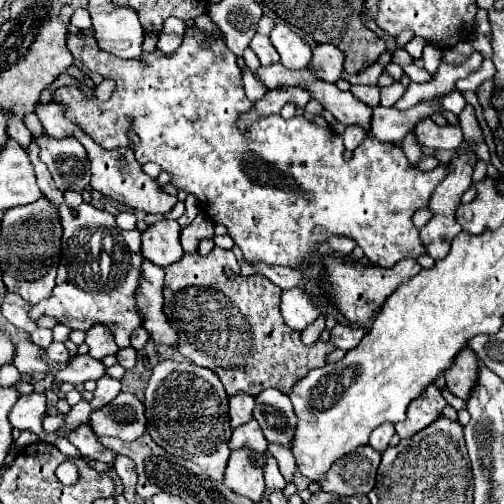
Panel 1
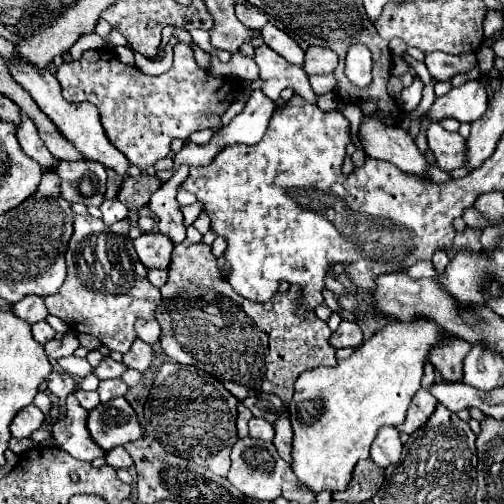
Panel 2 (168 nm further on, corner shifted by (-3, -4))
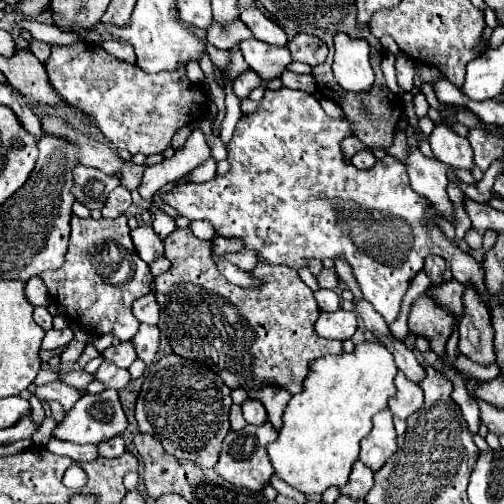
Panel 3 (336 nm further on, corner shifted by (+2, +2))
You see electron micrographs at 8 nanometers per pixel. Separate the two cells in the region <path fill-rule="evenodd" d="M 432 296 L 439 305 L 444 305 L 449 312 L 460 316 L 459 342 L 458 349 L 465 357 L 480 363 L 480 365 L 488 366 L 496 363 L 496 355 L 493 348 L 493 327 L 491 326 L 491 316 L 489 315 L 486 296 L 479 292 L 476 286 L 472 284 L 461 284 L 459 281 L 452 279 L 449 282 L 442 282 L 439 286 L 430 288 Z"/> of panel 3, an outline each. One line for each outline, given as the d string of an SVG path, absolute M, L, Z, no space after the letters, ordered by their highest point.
M455 279L449 282L442 282L439 286L430 288L432 296L439 305L444 305L449 312L462 316L463 301L462 293L465 290L464 284L459 283Z
M470 283L464 286L463 310L458 326L458 349L471 361L488 366L496 363L496 355L493 348L494 332L486 296Z

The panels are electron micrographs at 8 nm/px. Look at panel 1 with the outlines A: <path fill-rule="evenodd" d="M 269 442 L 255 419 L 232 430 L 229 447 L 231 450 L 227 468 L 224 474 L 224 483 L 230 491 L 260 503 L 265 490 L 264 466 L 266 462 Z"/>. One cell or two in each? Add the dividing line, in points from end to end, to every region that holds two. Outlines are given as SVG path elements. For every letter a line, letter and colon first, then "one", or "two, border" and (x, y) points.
A: two, border (231, 450), (241, 446), (248, 446), (259, 452), (266, 453)

